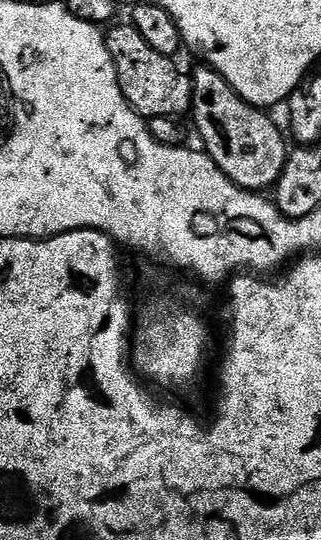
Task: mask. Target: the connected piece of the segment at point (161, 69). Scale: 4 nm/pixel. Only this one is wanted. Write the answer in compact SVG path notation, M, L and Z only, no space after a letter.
M129 23L115 24L111 33L105 34L108 55L116 67L116 79L126 102L136 110L139 117L173 117L182 119L190 113L192 103L192 81L174 66L169 57L152 51L141 38L140 33Z

